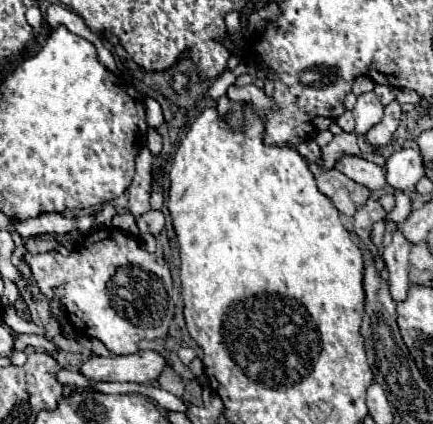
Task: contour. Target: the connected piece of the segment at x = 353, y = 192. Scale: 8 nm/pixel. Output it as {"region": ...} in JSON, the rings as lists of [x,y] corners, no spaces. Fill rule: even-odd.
{"region":[[[328,170],[328,172],[318,172],[316,174],[318,190],[332,200],[332,204],[346,216],[354,216],[356,208],[364,206],[368,200],[370,192],[366,186],[356,184],[348,176],[340,174],[338,170]]]}

